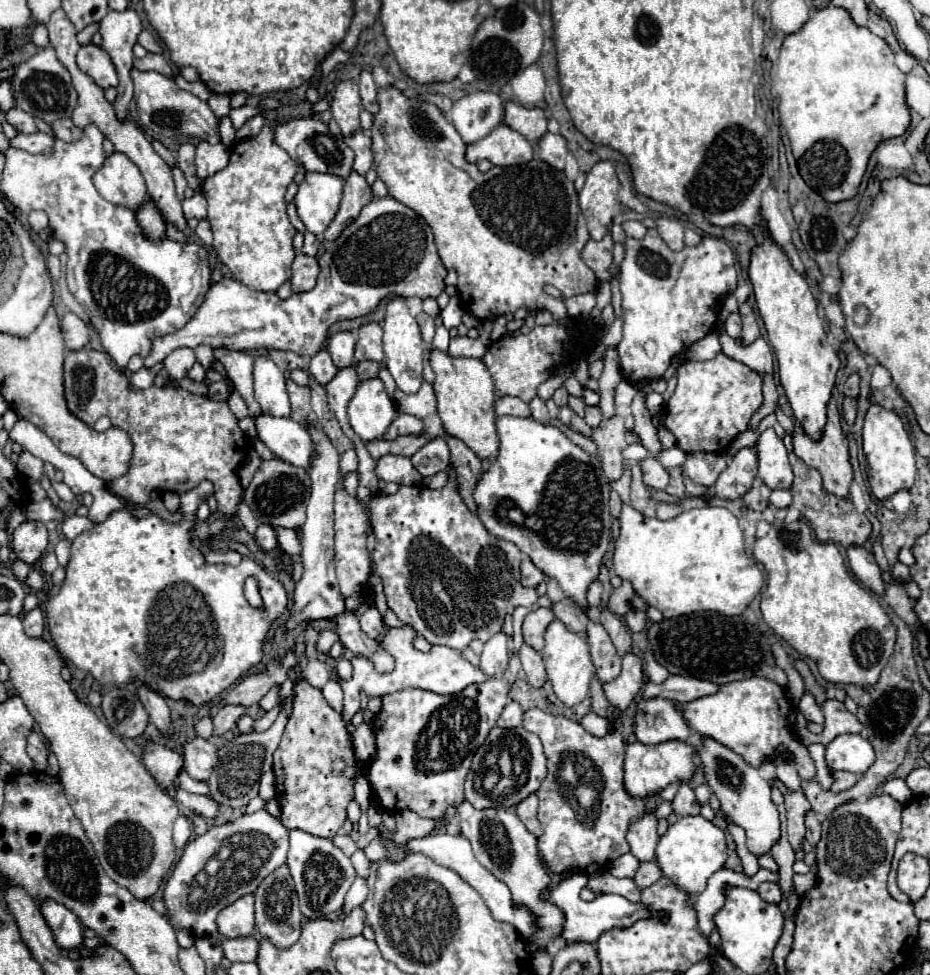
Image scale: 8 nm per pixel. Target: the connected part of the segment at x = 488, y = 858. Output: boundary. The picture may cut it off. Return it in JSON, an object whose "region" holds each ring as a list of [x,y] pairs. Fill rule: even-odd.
{"region":[[[463,800],[457,806],[457,816],[459,816],[459,828],[461,836],[465,836],[475,852],[475,858],[489,870],[493,872],[495,878],[505,882],[513,894],[513,902],[525,904],[535,916],[537,916],[537,934],[533,936],[533,942],[529,944],[529,950],[533,952],[535,948],[545,948],[549,940],[557,938],[561,932],[563,924],[563,914],[547,902],[539,900],[541,890],[547,890],[551,884],[551,876],[547,868],[543,866],[539,852],[537,852],[537,842],[535,836],[527,832],[527,828],[521,824],[517,814],[513,810],[501,810],[501,808],[485,808],[477,810],[473,808],[467,800]]]}

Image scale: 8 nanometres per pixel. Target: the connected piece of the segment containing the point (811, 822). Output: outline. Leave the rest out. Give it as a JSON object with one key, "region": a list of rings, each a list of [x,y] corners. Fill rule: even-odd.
{"region":[[[809,810],[805,814],[805,828],[807,828],[807,834],[805,834],[807,842],[815,846],[819,842],[819,838],[821,838],[821,822],[817,820],[817,814],[813,810]]]}

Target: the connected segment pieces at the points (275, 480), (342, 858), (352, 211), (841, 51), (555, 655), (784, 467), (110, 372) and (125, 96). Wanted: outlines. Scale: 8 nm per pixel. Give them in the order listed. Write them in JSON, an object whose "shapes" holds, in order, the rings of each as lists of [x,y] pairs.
{"shapes":[[[[271,458],[261,462],[251,484],[245,488],[245,502],[249,504],[251,512],[259,522],[283,528],[297,528],[305,522],[309,492],[311,492],[311,480],[305,468],[293,466],[279,458]]],[[[289,830],[287,866],[291,870],[295,890],[299,894],[301,912],[307,918],[325,918],[341,910],[345,894],[357,876],[355,868],[351,866],[351,860],[331,840],[317,838],[303,830]]],[[[351,170],[349,178],[345,178],[345,188],[343,188],[343,198],[337,216],[325,230],[325,240],[335,240],[345,226],[349,226],[361,212],[363,206],[371,202],[371,188],[365,180],[365,176],[357,174]]],[[[837,6],[817,10],[797,34],[785,36],[773,86],[779,98],[779,122],[787,130],[799,172],[803,180],[827,202],[853,198],[867,170],[867,160],[877,144],[905,134],[909,126],[905,74],[895,66],[893,50],[869,28],[855,26],[849,12]]],[[[555,618],[545,630],[545,648],[543,648],[541,656],[547,666],[547,676],[553,684],[553,690],[565,706],[575,706],[587,698],[589,682],[595,676],[595,666],[591,662],[587,640],[581,634],[567,630],[567,626]]],[[[773,428],[765,430],[757,440],[757,460],[759,472],[757,476],[771,488],[789,490],[793,484],[793,470],[787,460],[787,448],[783,440],[775,434]]],[[[77,350],[77,352],[69,352],[69,354],[65,356],[65,398],[67,398],[69,410],[71,410],[79,420],[83,420],[85,424],[93,426],[99,416],[107,416],[107,418],[113,422],[115,428],[121,428],[121,430],[125,430],[125,432],[131,436],[131,442],[133,442],[133,458],[131,458],[129,470],[127,470],[125,476],[121,476],[121,478],[117,478],[117,480],[113,480],[113,482],[107,484],[117,496],[125,498],[125,500],[131,502],[131,504],[143,506],[143,504],[149,502],[149,494],[151,494],[153,490],[157,490],[157,492],[177,492],[177,494],[183,494],[183,492],[193,490],[193,486],[201,484],[203,480],[211,480],[213,486],[215,486],[215,498],[217,498],[217,504],[219,504],[219,506],[217,506],[219,512],[223,512],[225,516],[233,516],[233,514],[235,514],[235,506],[237,506],[237,502],[239,502],[239,498],[241,498],[241,492],[243,492],[243,488],[241,488],[241,484],[239,484],[239,478],[237,478],[237,468],[239,468],[241,462],[247,458],[247,436],[239,430],[237,418],[231,414],[227,402],[215,402],[215,400],[211,400],[211,398],[201,398],[201,396],[195,396],[195,394],[191,394],[191,392],[185,392],[183,388],[173,390],[173,388],[153,385],[151,388],[147,388],[147,390],[129,390],[129,388],[127,388],[127,378],[111,364],[111,358],[109,358],[107,354],[95,352],[95,350]]],[[[127,8],[123,10],[127,14],[119,14],[117,10],[109,10],[107,16],[99,24],[99,32],[103,36],[101,48],[111,56],[117,76],[119,76],[119,86],[117,86],[117,98],[113,102],[117,118],[121,121],[127,120],[127,112],[133,98],[133,78],[131,78],[131,68],[133,68],[133,46],[137,44],[137,36],[141,34],[141,18],[135,10]]]]}

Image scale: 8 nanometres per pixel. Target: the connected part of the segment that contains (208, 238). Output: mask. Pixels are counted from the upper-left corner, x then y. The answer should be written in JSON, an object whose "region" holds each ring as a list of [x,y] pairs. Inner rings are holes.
{"region":[[[207,218],[199,220],[199,224],[197,224],[197,228],[195,228],[195,234],[197,234],[207,246],[213,244],[213,234],[211,234],[211,226],[209,226],[209,220],[207,220]]]}

